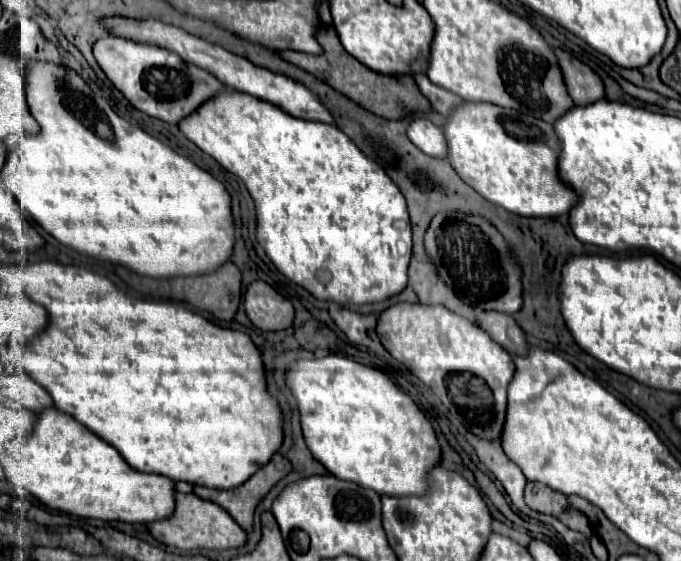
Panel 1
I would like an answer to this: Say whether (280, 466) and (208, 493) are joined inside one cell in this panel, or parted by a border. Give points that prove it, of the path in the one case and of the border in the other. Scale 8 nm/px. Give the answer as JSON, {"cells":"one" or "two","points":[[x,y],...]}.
{"cells":"one","points":[[227,497]]}

